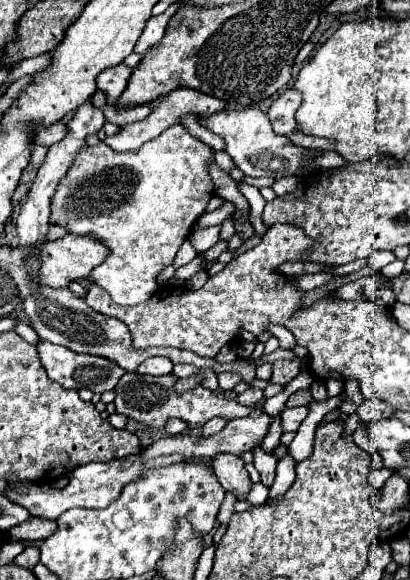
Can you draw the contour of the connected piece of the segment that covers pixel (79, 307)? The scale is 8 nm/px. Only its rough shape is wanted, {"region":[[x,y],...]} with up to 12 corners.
{"region":[[69,289],[23,301],[41,339],[135,371],[147,357],[256,378],[256,364],[173,347],[133,349],[125,323]]}

